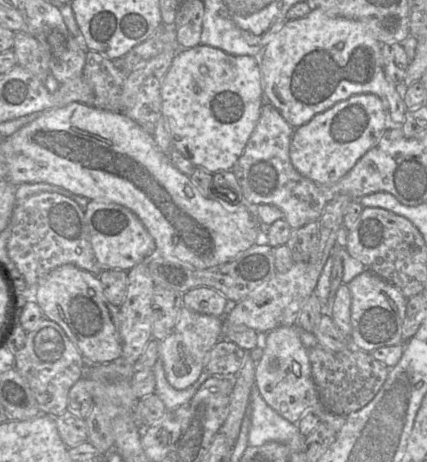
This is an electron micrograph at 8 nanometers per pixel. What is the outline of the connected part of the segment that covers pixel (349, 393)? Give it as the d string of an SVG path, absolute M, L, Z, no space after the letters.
M318 346L308 349L308 356L320 403L328 412L341 416L348 416L366 406L383 386L390 369L370 353L357 348L332 352Z

